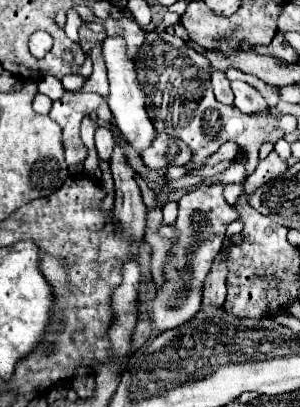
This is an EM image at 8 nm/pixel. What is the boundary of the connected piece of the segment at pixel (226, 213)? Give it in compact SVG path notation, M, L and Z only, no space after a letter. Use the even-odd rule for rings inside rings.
M233 159L229 167L221 173L221 183L215 185L199 185L191 191L187 191L179 199L179 215L173 223L173 247L167 255L165 267L163 267L163 283L155 287L155 295L147 299L147 315L151 319L153 331L165 333L169 329L181 327L189 319L193 319L201 309L201 293L203 293L203 281L211 271L213 259L219 255L225 239L225 229L231 221L235 221L237 213L235 209L225 201L223 187L227 183L241 183L245 179L245 163L239 159ZM197 215L203 215L199 221Z

